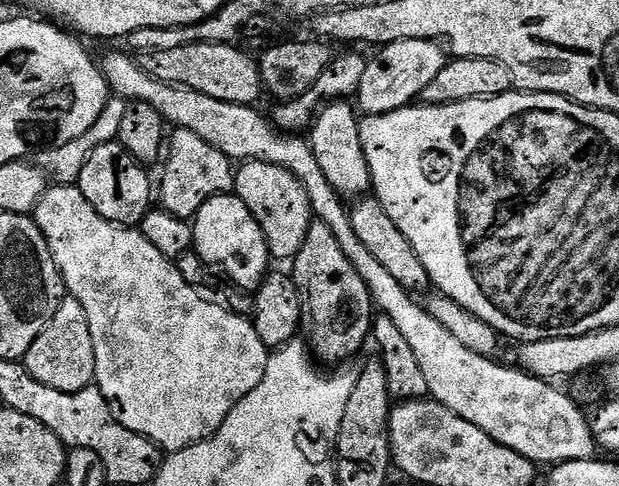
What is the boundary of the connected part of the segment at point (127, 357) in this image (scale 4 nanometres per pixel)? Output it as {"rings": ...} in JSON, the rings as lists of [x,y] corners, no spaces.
{"rings":[[[49,186],[42,201],[38,201],[34,218],[36,228],[43,233],[46,245],[56,262],[56,267],[60,270],[60,276],[64,278],[67,294],[76,299],[78,305],[82,305],[82,309],[86,309],[86,321],[90,321],[90,337],[94,337],[95,386],[100,388],[102,397],[108,403],[108,408],[112,410],[112,416],[123,427],[130,429],[130,433],[138,433],[142,437],[146,437],[164,453],[181,451],[190,445],[206,441],[214,433],[218,433],[218,429],[222,429],[222,421],[226,421],[226,417],[230,417],[230,409],[234,409],[234,405],[238,405],[238,401],[242,401],[242,397],[246,397],[246,393],[254,390],[258,381],[262,381],[262,373],[266,373],[266,361],[270,354],[270,348],[264,344],[262,337],[258,337],[251,318],[226,310],[219,303],[201,295],[190,285],[186,285],[179,266],[173,260],[162,257],[162,253],[158,253],[158,249],[154,249],[154,245],[150,245],[150,241],[146,241],[146,237],[141,235],[139,230],[120,227],[116,223],[106,221],[97,213],[94,205],[90,205],[90,201],[86,201],[79,186]]]}

